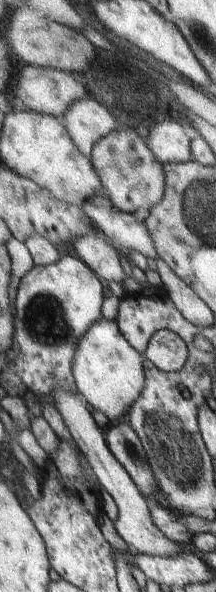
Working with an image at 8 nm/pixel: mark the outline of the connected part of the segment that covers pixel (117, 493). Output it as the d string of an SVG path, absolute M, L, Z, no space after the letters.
M55 389L52 401L57 406L59 413L64 420L64 424L68 425L68 430L72 433L77 446L84 453L88 460L92 463L94 470L102 487L112 496L118 508L117 520L115 528L117 534L130 546L136 549L142 555L152 555L171 559L179 557L183 554L180 543L167 537L155 525L151 510L149 509L149 501L144 498L139 486L134 482L126 467L114 456L109 443L107 442L106 433L96 424L96 420L92 418L92 413L86 408L86 404L81 400L80 396L67 393L62 389Z

